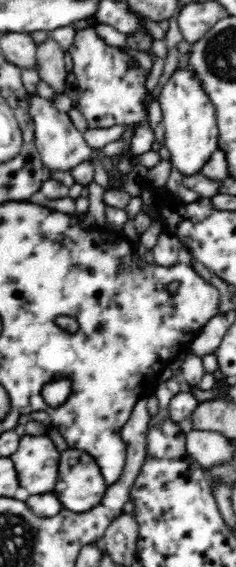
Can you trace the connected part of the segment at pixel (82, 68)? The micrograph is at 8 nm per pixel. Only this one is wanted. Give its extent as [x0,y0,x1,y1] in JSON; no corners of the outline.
[67,27,156,156]

